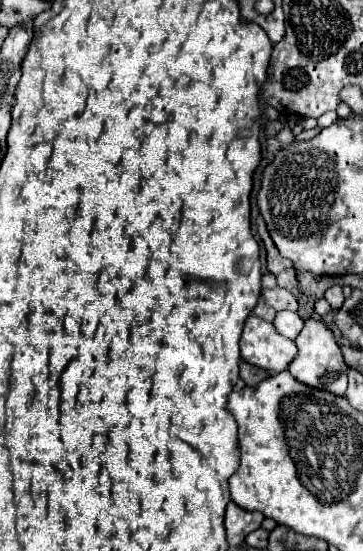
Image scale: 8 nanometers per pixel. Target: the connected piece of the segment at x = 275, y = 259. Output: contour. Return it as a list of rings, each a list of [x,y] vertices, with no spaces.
[[[261,217],[257,219],[257,233],[259,233],[259,237],[261,237],[263,245],[265,245],[265,251],[267,251],[267,271],[269,271],[269,273],[279,275],[281,271],[293,267],[293,263],[291,263],[289,259],[283,259],[283,257],[279,255],[279,251],[277,251],[275,243],[271,241],[271,237],[269,237],[269,233],[267,233],[267,227],[265,227],[265,223],[263,223]]]

